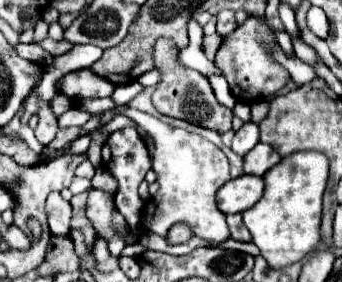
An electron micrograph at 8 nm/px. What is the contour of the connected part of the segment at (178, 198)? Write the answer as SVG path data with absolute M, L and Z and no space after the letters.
M127 108L123 109L120 114L136 120L136 124L148 134L148 138L152 138L154 148L156 148L152 170L158 176L160 190L152 196L152 200L146 202L146 208L144 208L146 220L150 216L150 232L158 236L166 236L172 224L186 222L190 224L192 232L200 238L212 240L214 244L228 240L230 230L226 224L226 216L216 206L218 188L230 180L230 166L228 166L228 158L224 156L224 152L216 148L212 142L208 142L206 138L202 138L200 134L174 128L140 110Z

